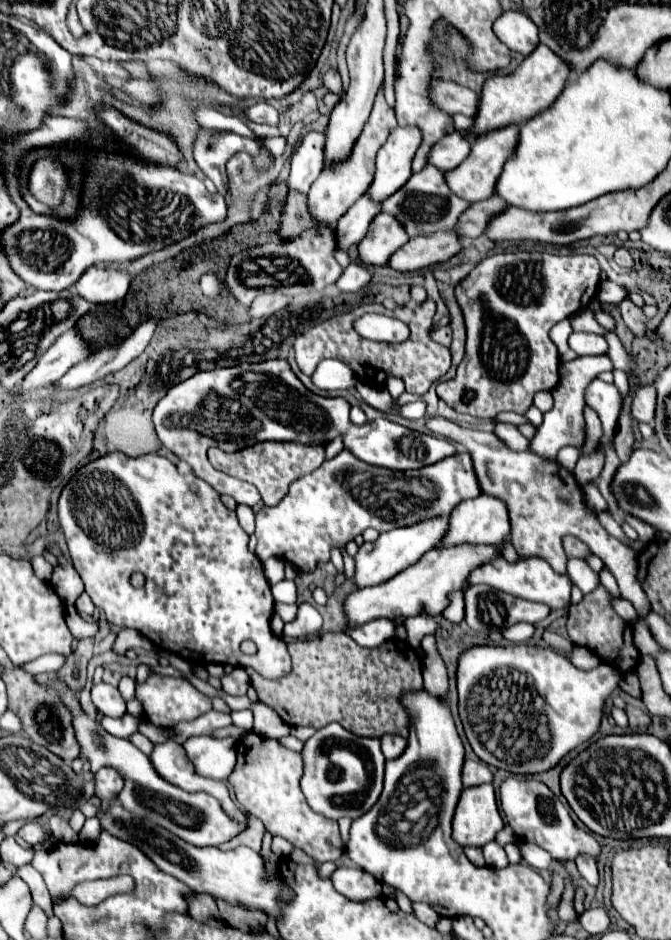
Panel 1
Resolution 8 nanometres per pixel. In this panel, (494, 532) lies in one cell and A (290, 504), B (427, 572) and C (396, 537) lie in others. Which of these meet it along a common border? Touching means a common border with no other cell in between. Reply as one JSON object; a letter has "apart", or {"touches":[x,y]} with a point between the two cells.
{"A":{"touches":[463,500]},"B":{"touches":[468,545]},"C":{"touches":[442,533]}}

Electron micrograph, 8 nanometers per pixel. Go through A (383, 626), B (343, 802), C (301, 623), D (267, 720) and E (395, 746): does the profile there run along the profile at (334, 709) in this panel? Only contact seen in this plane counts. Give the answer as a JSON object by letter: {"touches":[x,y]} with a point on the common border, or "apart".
{"A":{"touches":[366,646]},"B":{"touches":[348,730]},"C":{"touches":[305,639]},"D":{"touches":[275,712]},"E":{"touches":[395,734]}}

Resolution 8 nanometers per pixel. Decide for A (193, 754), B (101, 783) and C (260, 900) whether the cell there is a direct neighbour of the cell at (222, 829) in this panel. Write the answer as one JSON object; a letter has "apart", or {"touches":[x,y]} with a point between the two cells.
{"A":"apart","B":{"touches":[118,773]},"C":{"touches":[163,827]}}

